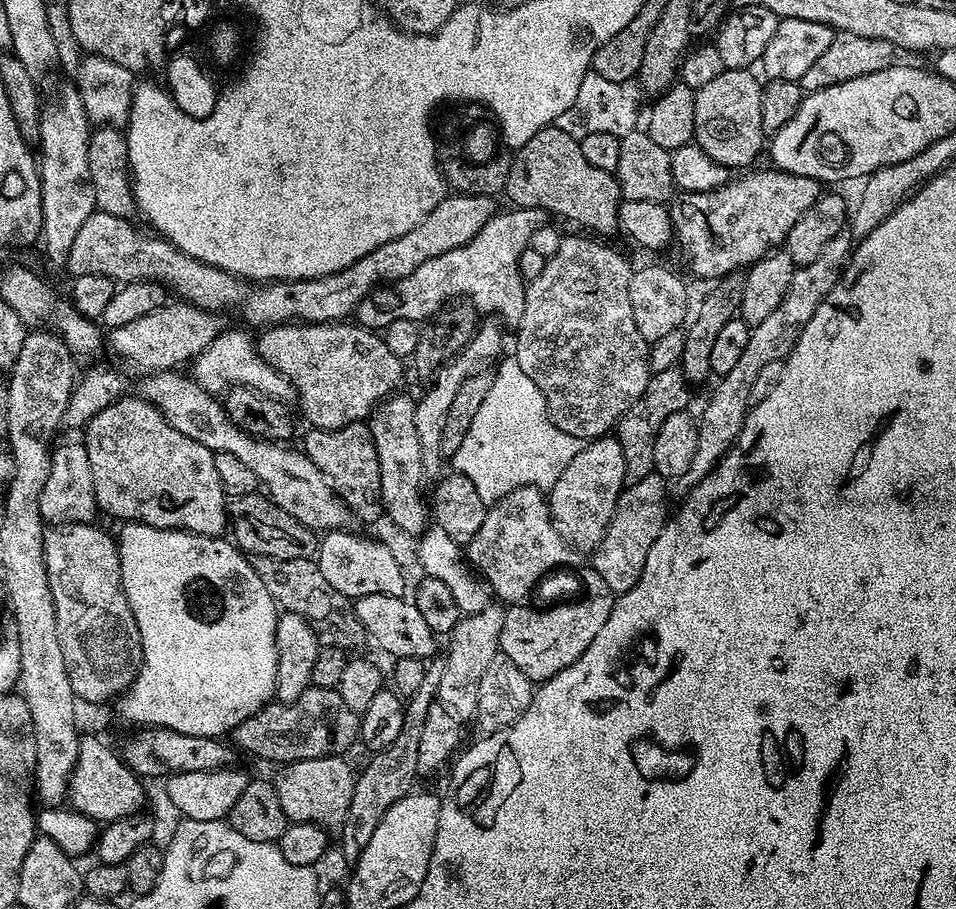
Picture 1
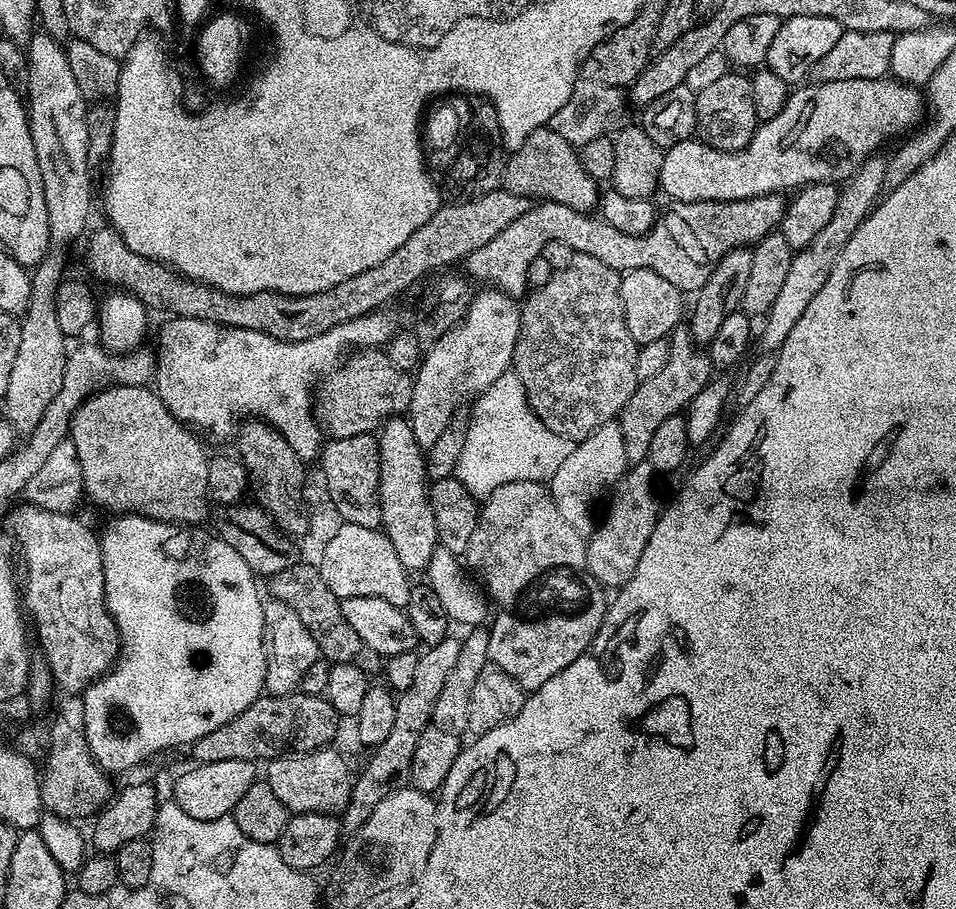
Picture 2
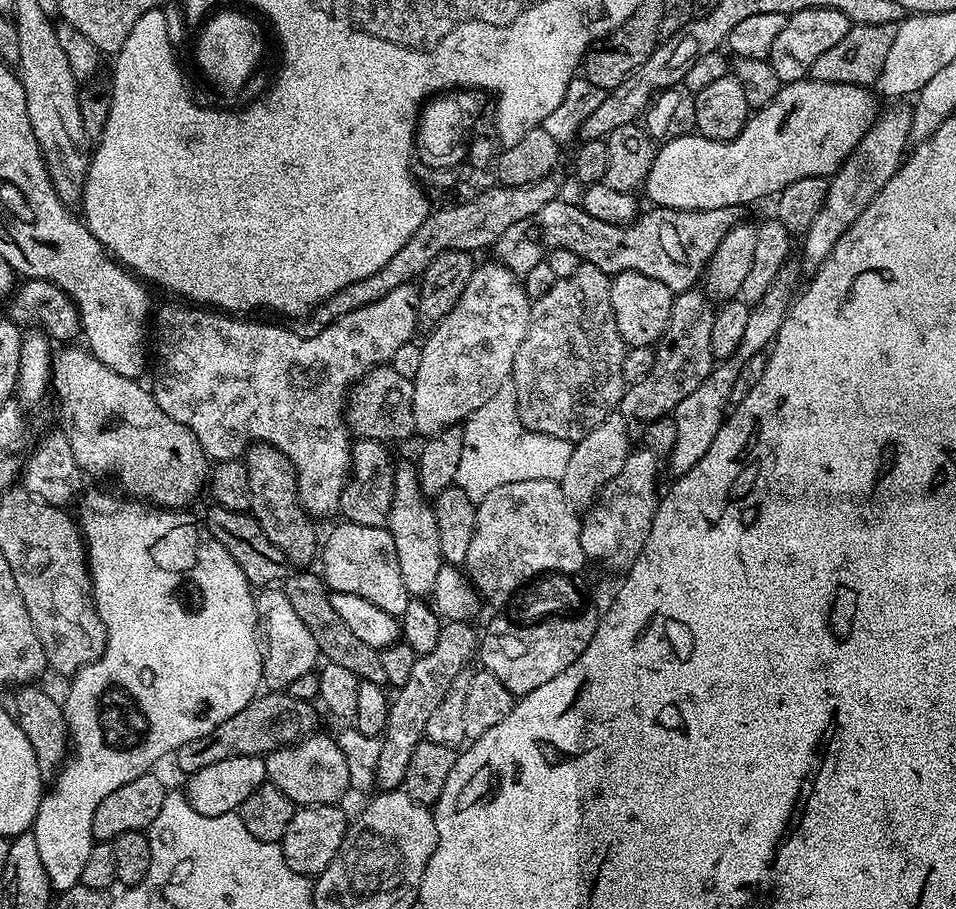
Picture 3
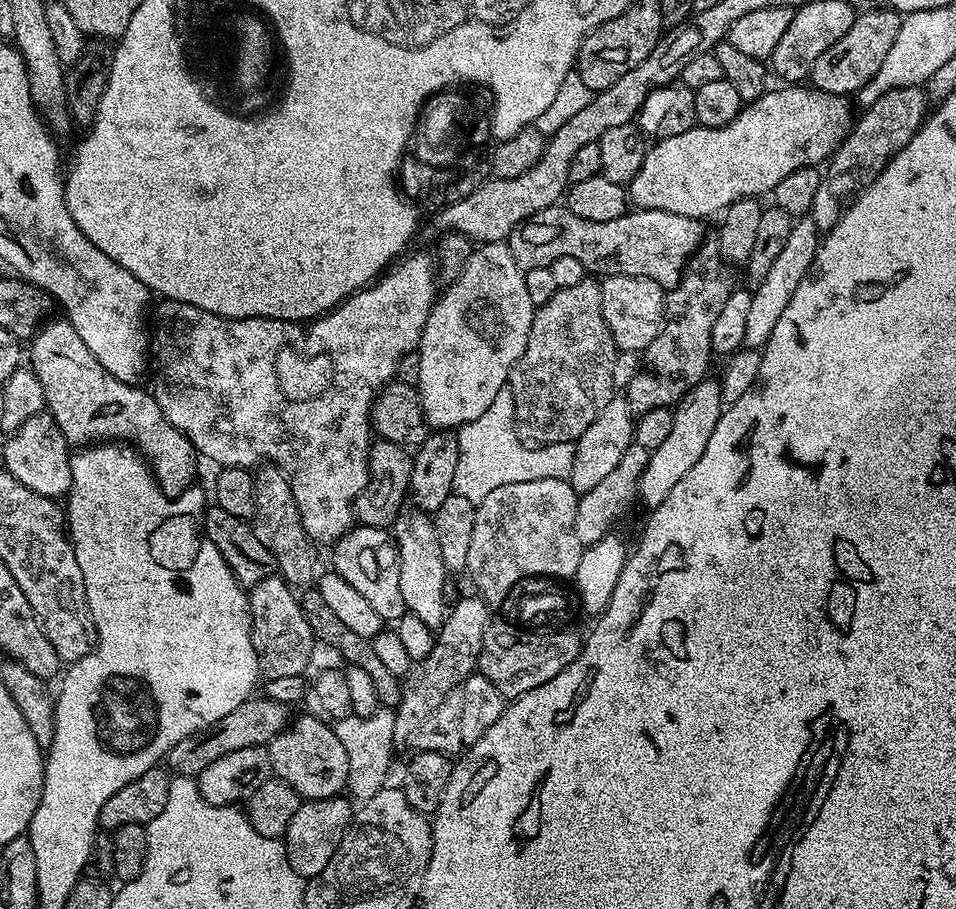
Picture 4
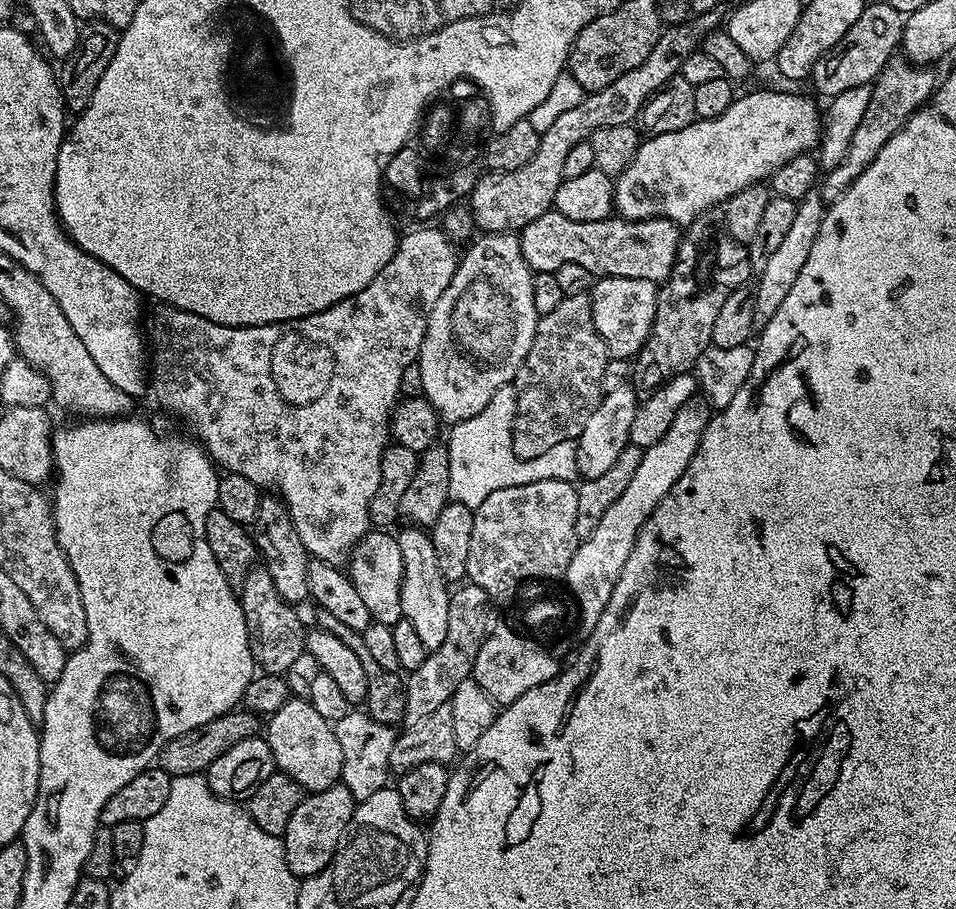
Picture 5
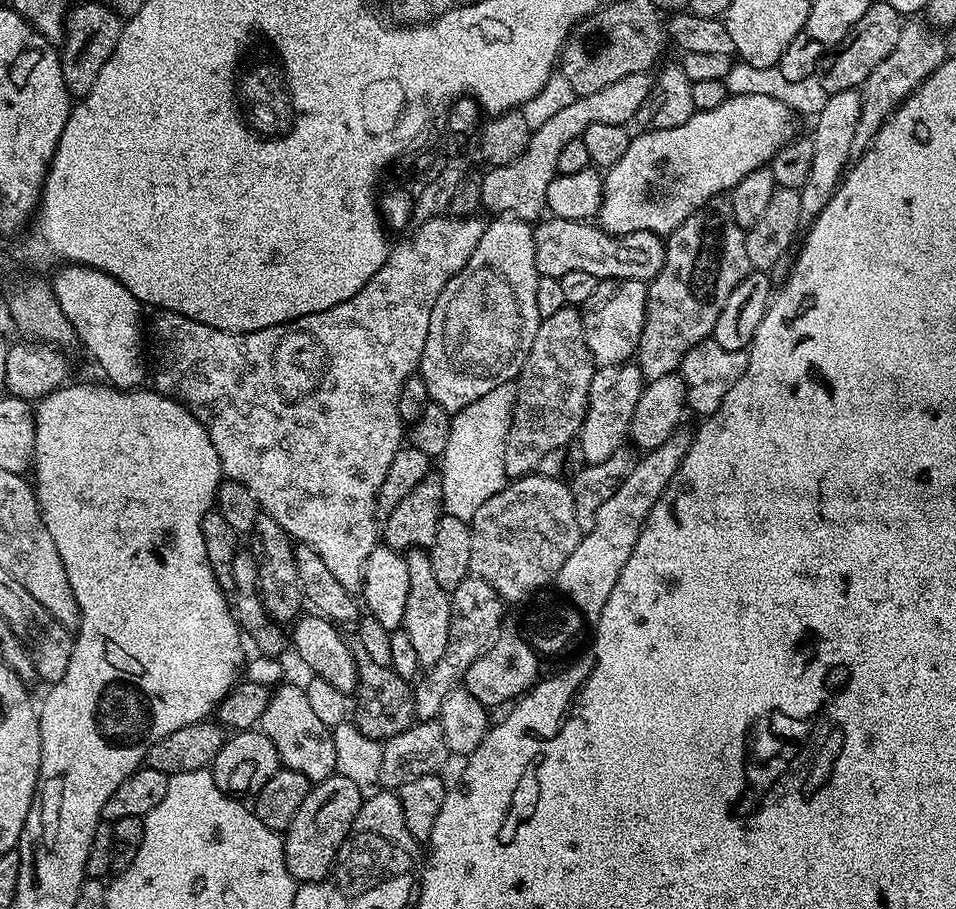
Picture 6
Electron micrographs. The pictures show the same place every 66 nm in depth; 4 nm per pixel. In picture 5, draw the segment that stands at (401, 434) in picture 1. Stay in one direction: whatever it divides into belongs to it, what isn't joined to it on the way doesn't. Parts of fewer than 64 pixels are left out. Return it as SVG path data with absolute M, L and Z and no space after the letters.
M404 526L396 536L398 550L402 550L402 617L414 626L414 631L429 650L442 646L446 638L446 617L450 614L449 581L438 570L431 535L420 526Z

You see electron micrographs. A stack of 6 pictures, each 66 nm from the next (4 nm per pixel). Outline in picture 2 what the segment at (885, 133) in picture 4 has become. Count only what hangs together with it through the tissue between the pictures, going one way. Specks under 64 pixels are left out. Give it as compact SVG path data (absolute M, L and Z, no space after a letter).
M876 154L869 156L853 176L843 181L838 194L838 206L834 206L834 218L830 218L826 228L820 230L809 245L793 255L790 271L786 274L786 282L782 290L778 290L778 298L774 298L774 306L766 313L766 319L763 321L764 329L761 332L759 329L758 344L760 340L761 346L764 347L761 349L776 350L786 342L790 330L794 330L795 324L798 323L798 318L802 318L802 310L810 306L814 294L818 294L818 290L822 290L822 285L826 283L826 278L830 278L830 270L834 270L834 262L838 262L842 246L850 242L854 230L858 230L860 223L867 218L868 213L881 199L886 188L884 179L888 161L884 158L879 160L880 158Z

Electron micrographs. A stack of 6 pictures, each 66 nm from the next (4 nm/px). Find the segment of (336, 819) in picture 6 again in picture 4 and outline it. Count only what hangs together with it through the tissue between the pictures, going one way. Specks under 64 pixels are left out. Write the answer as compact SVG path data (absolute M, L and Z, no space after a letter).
M344 794L321 800L304 800L300 803L282 837L286 858L299 876L311 878L326 870L330 858L334 858L349 824L352 823L353 815L353 801Z

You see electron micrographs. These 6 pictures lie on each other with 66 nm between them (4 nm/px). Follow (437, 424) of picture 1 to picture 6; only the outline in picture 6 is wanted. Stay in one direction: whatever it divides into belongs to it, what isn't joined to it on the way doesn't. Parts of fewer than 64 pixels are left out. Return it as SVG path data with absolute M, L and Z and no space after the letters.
M501 215L493 220L496 221L485 227L464 269L450 278L442 294L438 294L438 302L434 302L434 310L430 314L430 330L426 334L418 372L426 382L429 401L442 406L449 414L461 412L472 402L478 402L478 398L482 398L482 394L490 394L494 386L515 381L530 354L530 346L534 346L542 319L538 314L536 297L540 276L536 271L533 225L517 216Z

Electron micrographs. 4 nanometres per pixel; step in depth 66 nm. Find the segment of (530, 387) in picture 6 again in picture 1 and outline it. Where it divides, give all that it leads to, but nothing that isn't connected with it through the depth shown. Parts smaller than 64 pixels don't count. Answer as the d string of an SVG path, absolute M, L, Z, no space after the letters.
M588 234L580 235L584 236L565 235L558 246L558 254L545 259L542 274L527 281L522 318L514 328L514 355L530 382L542 390L548 403L548 416L554 426L587 442L609 435L619 424L624 412L630 410L638 398L642 398L650 375L650 341L638 334L634 310L630 307L633 265L628 265L627 258L614 249L607 248L604 245L607 243Z

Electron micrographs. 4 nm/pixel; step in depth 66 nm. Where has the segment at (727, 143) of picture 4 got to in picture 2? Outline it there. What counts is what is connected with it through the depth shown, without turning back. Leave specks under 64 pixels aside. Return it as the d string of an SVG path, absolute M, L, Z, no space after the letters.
M895 78L825 84L812 82L809 85L809 88L800 86L789 91L786 106L782 106L774 118L763 121L740 152L711 148L699 138L683 140L667 149L662 162L659 191L665 192L672 202L710 202L741 200L765 196L770 192L780 194L785 191L783 188L799 190L807 184L843 182L853 176L869 156L879 153L879 148L891 136L903 137L911 133L926 116L926 100L921 89Z

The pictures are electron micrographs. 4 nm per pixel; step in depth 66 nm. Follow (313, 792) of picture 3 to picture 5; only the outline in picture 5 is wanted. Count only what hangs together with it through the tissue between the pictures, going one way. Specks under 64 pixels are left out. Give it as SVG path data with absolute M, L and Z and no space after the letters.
M289 698L277 712L269 715L266 739L274 754L277 769L286 773L305 792L321 792L330 786L341 783L343 774L342 747L335 738L333 725L308 699Z

